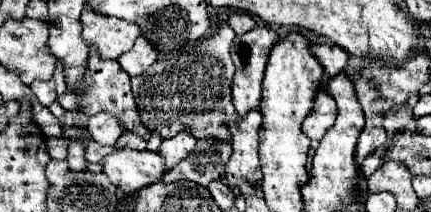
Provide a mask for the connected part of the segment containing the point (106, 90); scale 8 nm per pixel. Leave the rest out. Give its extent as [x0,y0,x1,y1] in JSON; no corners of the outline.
[58,50,150,140]

